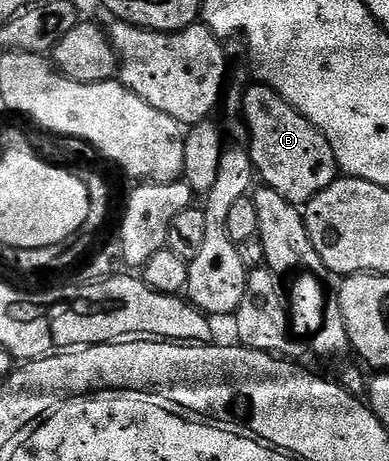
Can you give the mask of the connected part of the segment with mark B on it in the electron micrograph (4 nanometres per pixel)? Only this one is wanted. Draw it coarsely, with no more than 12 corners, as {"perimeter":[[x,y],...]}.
{"perimeter":[[273,88],[244,96],[267,187],[309,204],[338,179],[326,138]]}

